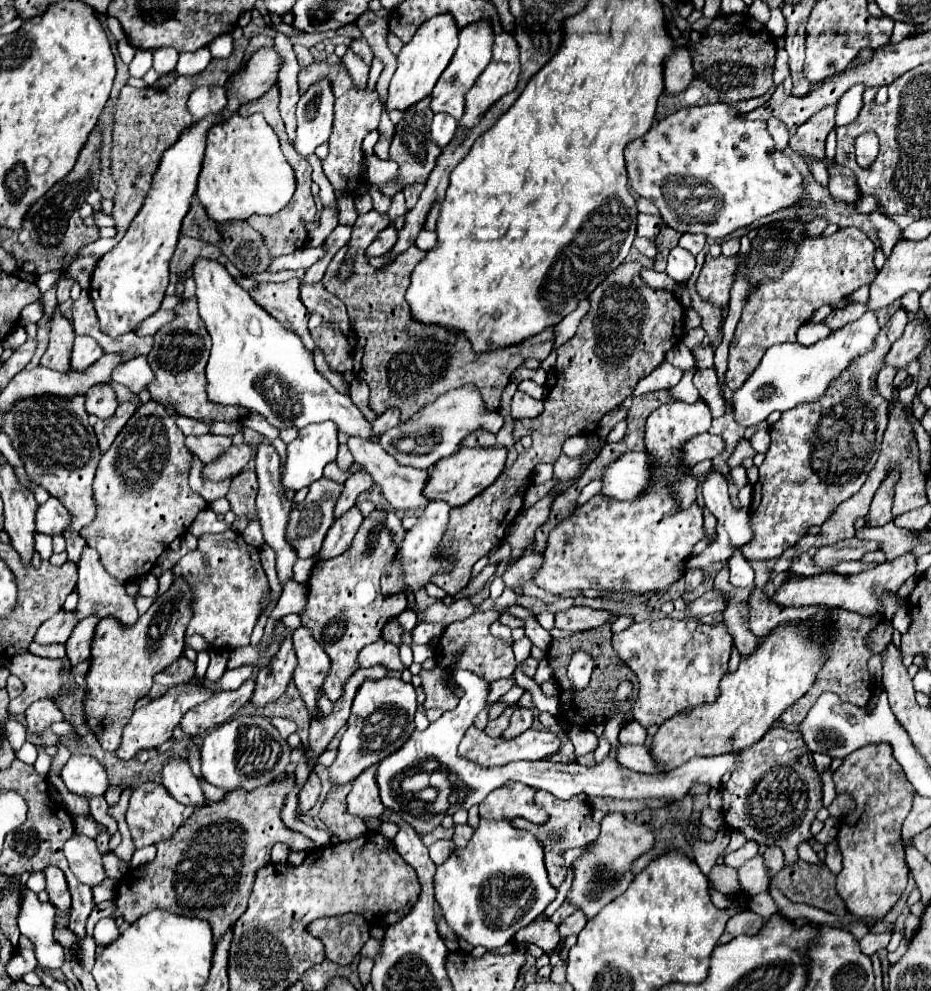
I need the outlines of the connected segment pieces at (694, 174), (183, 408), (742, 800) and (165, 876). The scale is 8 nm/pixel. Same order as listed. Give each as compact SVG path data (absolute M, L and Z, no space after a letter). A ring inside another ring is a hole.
M722 101L678 109L652 125L646 135L626 147L626 171L632 189L658 207L670 229L680 233L704 233L708 239L722 239L740 227L750 227L760 217L800 205L804 199L802 173L786 153L774 147L766 121L750 121L734 105ZM714 215L716 219L706 223Z
M190 297L182 301L174 309L176 317L162 325L154 335L152 351L148 353L148 363L152 365L152 371L156 373L156 381L152 381L146 389L150 391L152 401L158 401L160 405L172 407L176 413L212 423L212 421L236 421L236 407L224 407L210 403L206 399L206 361L210 353L210 335L206 333L204 321L198 315L196 297Z
M770 729L770 731L764 735L764 739L760 739L760 741L758 741L756 745L752 745L750 749L744 749L744 751L740 753L740 769L734 771L734 773L730 775L730 779L728 779L728 781L724 783L724 787L722 787L722 813L724 813L724 823L728 825L728 829L730 829L730 831L740 831L740 833L744 833L744 835L746 835L746 841L756 841L758 845L766 845L766 847L770 847L770 845L780 845L780 849L784 851L784 865L794 865L794 863L798 861L798 849L796 849L796 847L798 847L800 843L812 839L810 825L812 825L812 821L816 819L816 813L818 813L820 807L822 807L822 781L820 781L820 777L818 777L818 773L816 773L816 769L814 769L812 753L808 751L808 747L804 745L804 741L800 739L800 733L788 731L788 729Z
M290 775L250 793L232 791L224 801L196 809L196 813L192 813L168 841L156 843L158 853L152 863L130 869L122 877L114 899L116 909L112 919L124 917L126 923L134 923L138 917L154 909L166 909L170 913L182 913L182 917L208 919L212 937L218 943L244 913L254 875L270 863L270 849L274 843L284 841L292 851L304 853L314 849L310 839L292 833L280 821L284 795L292 785L294 777Z

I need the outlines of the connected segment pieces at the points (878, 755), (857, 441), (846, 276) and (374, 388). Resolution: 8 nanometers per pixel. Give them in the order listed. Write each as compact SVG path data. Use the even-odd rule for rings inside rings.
M886 743L868 745L846 755L840 769L834 773L834 783L836 783L838 793L850 793L856 801L856 809L844 819L838 839L836 839L842 851L842 863L844 863L844 869L836 877L838 879L836 891L854 917L862 919L864 923L878 923L894 907L894 903L900 899L908 883L908 867L904 863L904 849L900 845L900 829L902 829L902 821L912 809L914 789L906 781L904 771L894 759L892 747Z
M898 309L880 329L874 349L856 357L856 361L852 361L852 365L848 365L848 369L844 369L844 373L840 373L836 381L832 381L828 393L824 393L820 401L804 403L796 409L784 411L782 419L770 427L772 443L764 463L760 465L760 479L752 489L750 517L754 541L742 549L742 555L746 559L778 559L786 549L796 547L796 543L808 533L812 525L822 525L824 521L828 521L836 507L842 501L850 499L854 493L858 493L858 489L864 485L870 469L880 455L880 441L888 425L890 407L890 401L884 401L880 393L876 393L876 373L882 369L888 349L902 335L906 323L906 311Z
M856 227L838 229L830 237L804 237L796 245L796 257L784 277L762 281L744 303L742 317L729 346L726 385L732 391L742 387L766 349L776 343L796 341L798 327L808 323L822 305L832 305L834 309L848 305L848 295L862 285L870 285L876 277L874 251L874 243Z
M414 245L402 255L398 255L398 259L390 263L384 271L370 267L364 255L356 255L352 275L346 281L342 281L336 273L340 269L340 261L344 261L346 255L348 247L342 247L334 255L322 283L346 305L350 327L358 337L358 345L352 357L354 373L358 379L368 383L370 387L368 405L378 415L382 415L390 407L396 407L400 409L400 421L408 421L424 405L436 401L438 395L450 389L458 389L466 383L476 385L482 393L486 407L490 411L496 411L500 405L500 395L510 383L510 375L518 367L522 367L526 359L544 361L552 351L554 327L544 329L540 335L530 337L516 347L476 355L470 347L470 341L460 331L412 321L404 293L406 287L410 285L412 269L426 255L426 251L420 251Z

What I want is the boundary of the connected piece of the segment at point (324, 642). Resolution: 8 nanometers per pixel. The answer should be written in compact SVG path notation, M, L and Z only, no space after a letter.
M374 509L368 517L364 517L350 549L330 561L318 561L312 569L312 575L310 575L310 581L308 581L308 605L306 605L306 611L302 613L302 625L308 627L314 635L314 639L324 647L324 651L328 653L330 657L330 673L324 681L324 693L326 697L334 703L340 699L340 693L344 691L344 685L346 685L346 679L358 669L358 653L378 641L382 637L382 629L384 625L398 617L404 609L406 609L406 597L404 595L396 595L396 597L390 597L388 603L386 599L380 595L380 575L384 571L384 567L392 561L396 553L396 545L392 541L392 535L386 527L386 511L384 509Z

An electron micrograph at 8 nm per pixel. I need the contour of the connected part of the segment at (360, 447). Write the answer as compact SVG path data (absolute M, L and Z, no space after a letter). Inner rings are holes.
M348 437L348 449L354 455L354 461L360 463L376 481L376 485L382 489L382 495L394 509L418 509L426 507L428 499L424 497L424 485L428 479L428 471L400 465L396 459L392 459L380 445L374 445L362 437Z

